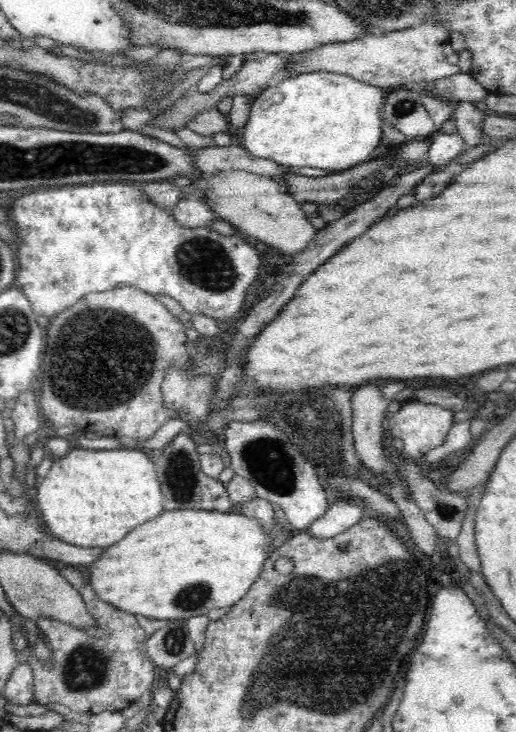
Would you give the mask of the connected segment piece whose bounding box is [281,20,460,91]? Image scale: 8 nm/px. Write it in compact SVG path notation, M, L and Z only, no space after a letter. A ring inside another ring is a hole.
M434 20L412 29L374 32L352 42L331 42L310 51L308 56L304 56L306 52L292 55L281 76L288 78L300 73L335 72L385 91L410 83L433 82L460 73L458 64L448 62L443 52L449 39L450 31Z

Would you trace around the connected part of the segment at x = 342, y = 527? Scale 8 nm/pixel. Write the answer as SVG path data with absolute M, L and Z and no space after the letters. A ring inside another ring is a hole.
M349 497L347 500L336 500L328 508L326 515L320 518L308 532L319 540L334 538L358 525L367 514L368 510L358 508L356 499Z

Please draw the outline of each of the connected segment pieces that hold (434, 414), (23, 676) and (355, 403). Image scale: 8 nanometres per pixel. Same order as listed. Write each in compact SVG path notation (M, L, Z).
M408 399L400 405L401 407L396 413L386 417L387 434L391 434L391 438L401 438L403 440L403 451L409 454L411 458L421 461L429 450L444 442L453 424L454 412L438 405L418 402L416 399Z
M21 661L8 678L3 697L12 706L24 706L34 700L33 670L29 662Z
M372 380L370 384L364 384L364 386L358 386L354 392L352 392L352 432L354 439L355 452L358 455L360 462L364 468L371 470L371 476L378 476L378 474L386 474L389 476L396 473L396 464L388 462L383 457L383 442L386 436L384 436L383 421L387 414L387 408L390 405L390 401L386 400L382 396L382 390L380 390L380 382L378 380Z

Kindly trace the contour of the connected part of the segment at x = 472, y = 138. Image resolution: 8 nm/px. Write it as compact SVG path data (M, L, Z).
M459 101L454 104L452 118L457 126L457 133L465 140L466 147L478 146L485 142L482 139L482 122L489 112L478 109L470 101Z

